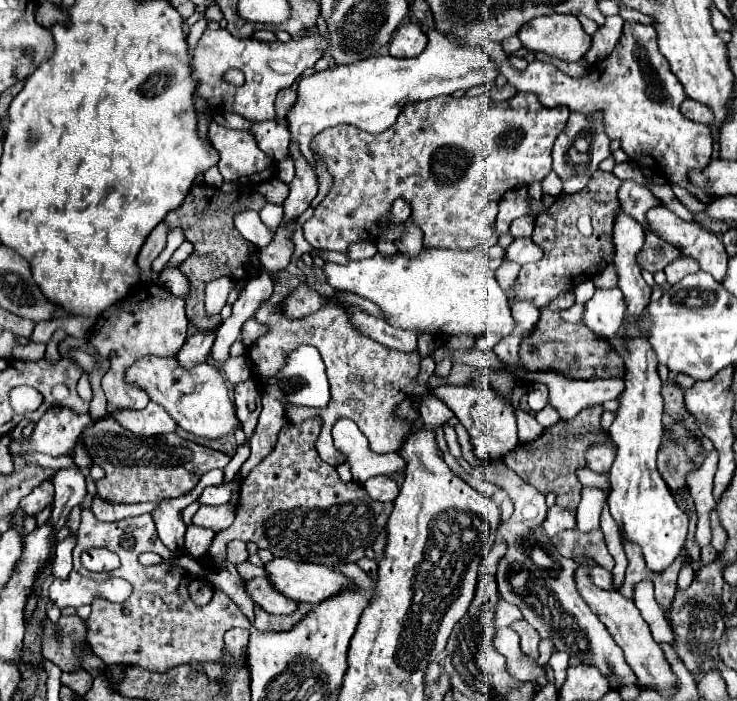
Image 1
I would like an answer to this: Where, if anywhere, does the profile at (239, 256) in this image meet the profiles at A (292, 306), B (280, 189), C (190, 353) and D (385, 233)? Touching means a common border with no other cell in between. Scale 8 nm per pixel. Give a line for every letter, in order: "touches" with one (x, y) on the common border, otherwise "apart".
A: apart
B: touches (262, 194)
C: touches (206, 329)
D: apart

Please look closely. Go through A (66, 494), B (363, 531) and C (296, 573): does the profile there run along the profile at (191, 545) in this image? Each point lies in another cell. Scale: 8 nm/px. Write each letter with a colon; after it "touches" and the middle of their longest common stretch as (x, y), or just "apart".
A: apart
B: touches (210, 544)
C: apart

